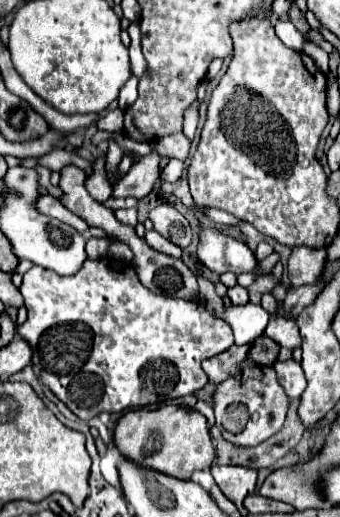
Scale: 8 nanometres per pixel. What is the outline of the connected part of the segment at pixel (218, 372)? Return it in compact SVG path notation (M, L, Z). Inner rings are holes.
M232 345L228 351L224 351L224 353L216 355L216 357L206 359L202 363L202 369L208 375L210 383L218 385L224 379L236 375L240 365L242 365L242 361L248 359L248 347L250 345Z

